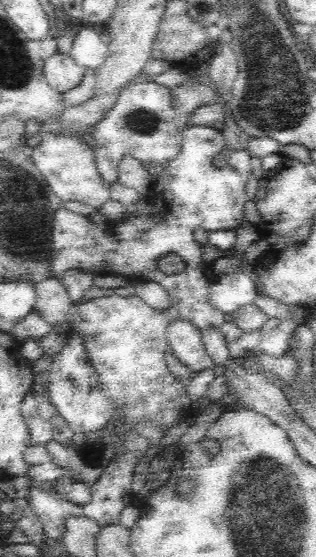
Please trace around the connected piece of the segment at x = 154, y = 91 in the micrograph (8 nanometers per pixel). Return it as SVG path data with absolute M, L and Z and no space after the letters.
M138 76L120 92L116 106L94 126L90 134L96 140L94 154L102 182L108 186L118 182L118 164L122 156L134 156L144 164L152 162L166 166L182 150L182 126L186 124L190 124L190 116L176 112L170 88Z

